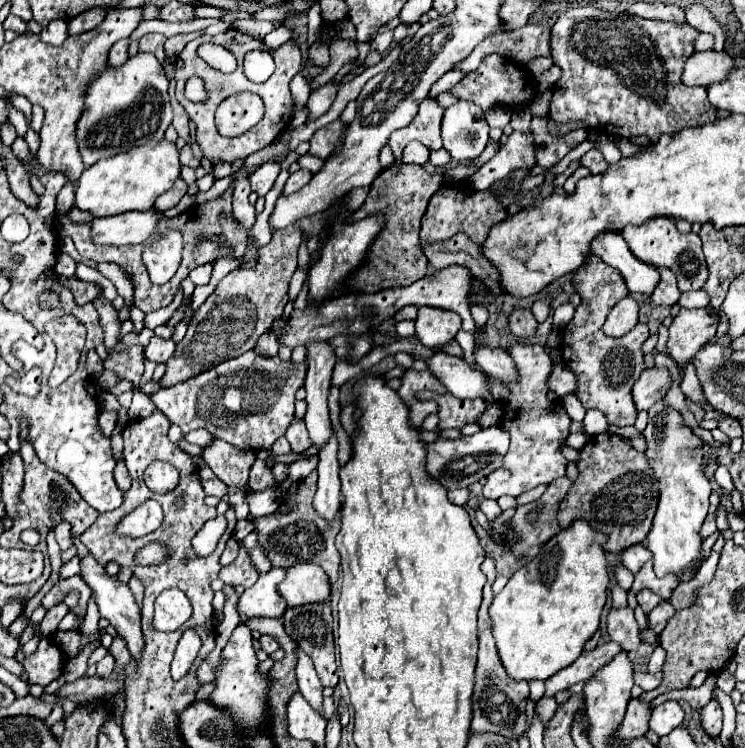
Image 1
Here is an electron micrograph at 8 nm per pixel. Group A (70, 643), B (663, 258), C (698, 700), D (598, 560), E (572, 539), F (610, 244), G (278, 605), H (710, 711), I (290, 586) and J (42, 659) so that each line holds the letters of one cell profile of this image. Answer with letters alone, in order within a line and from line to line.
A
B
C
D E
F
G
H
I
J

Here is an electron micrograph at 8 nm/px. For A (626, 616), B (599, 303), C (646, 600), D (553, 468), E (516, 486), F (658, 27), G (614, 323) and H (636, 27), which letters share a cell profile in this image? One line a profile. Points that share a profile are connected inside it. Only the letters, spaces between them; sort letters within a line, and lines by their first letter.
A
B
C
D E
F H
G

